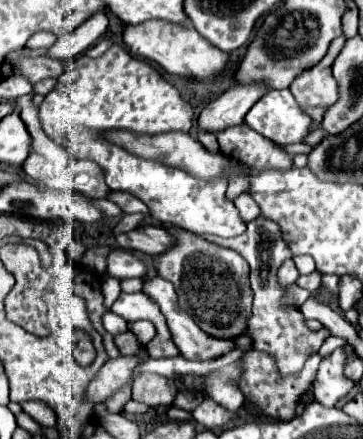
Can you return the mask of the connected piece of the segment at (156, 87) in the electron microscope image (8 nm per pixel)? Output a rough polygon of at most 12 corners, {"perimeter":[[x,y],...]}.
{"perimeter":[[112,45],[68,61],[40,123],[158,223],[246,225],[224,187],[142,159],[108,131],[188,133],[190,103]]}

